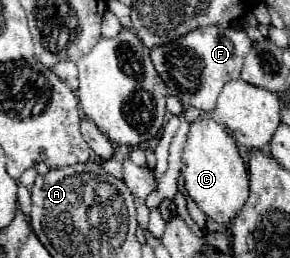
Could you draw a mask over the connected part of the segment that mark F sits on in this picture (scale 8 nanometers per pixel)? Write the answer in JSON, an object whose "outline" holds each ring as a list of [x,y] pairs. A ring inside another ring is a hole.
{"outline":[[[210,25],[210,27],[198,27],[176,41],[150,49],[150,57],[152,57],[154,69],[166,83],[170,95],[178,97],[184,105],[190,105],[202,111],[212,111],[216,107],[216,99],[222,87],[228,81],[234,81],[240,77],[240,69],[242,69],[244,57],[250,51],[250,45],[252,41],[244,31],[238,31],[234,27]]]}

